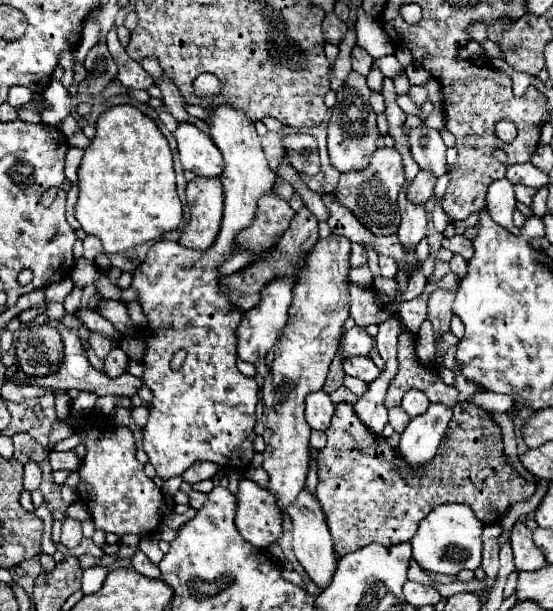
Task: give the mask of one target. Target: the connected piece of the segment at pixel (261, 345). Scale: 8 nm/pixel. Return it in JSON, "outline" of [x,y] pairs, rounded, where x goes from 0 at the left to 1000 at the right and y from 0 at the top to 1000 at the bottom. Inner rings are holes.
{"outline":[[[533,452],[530,455],[497,455],[472,475],[472,494],[447,507],[439,517],[439,527],[432,534],[432,566],[429,579],[436,589],[461,596],[468,586],[479,586],[483,576],[505,560],[508,540],[519,530],[519,507],[526,501],[526,471],[530,471]]]}

